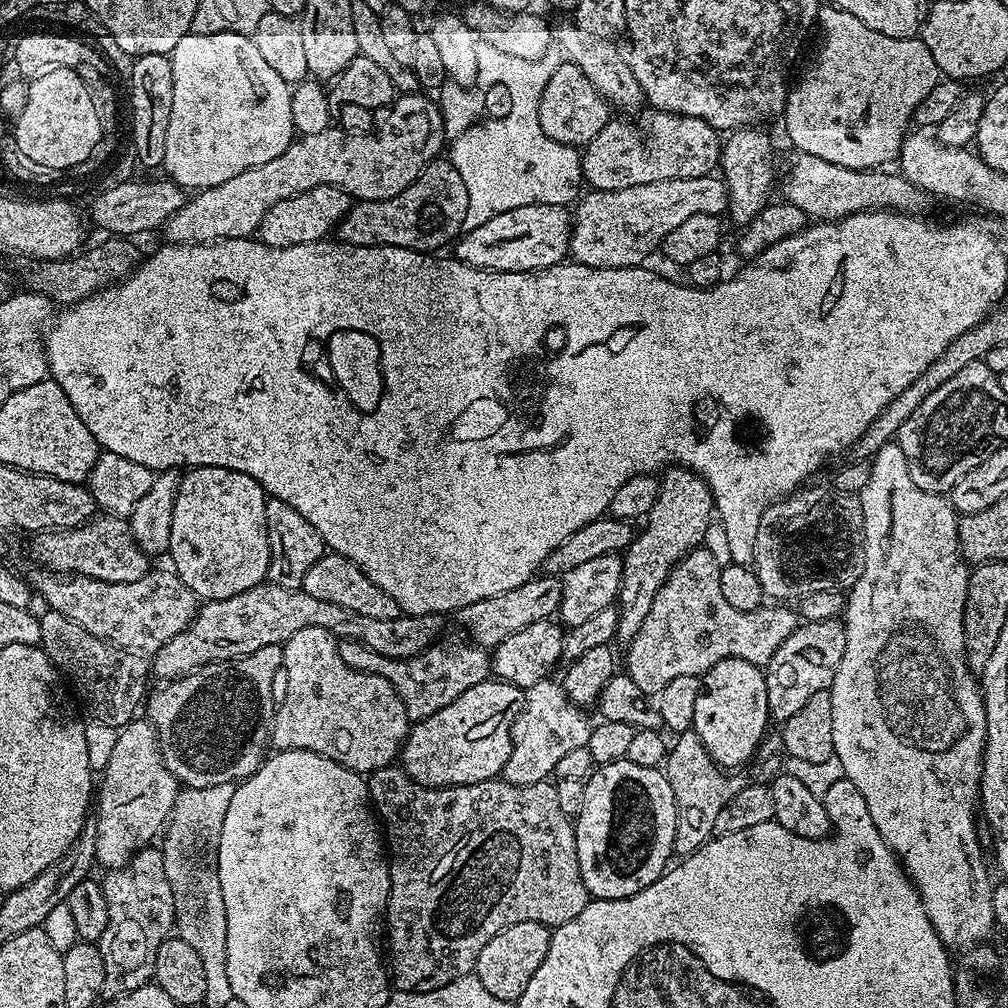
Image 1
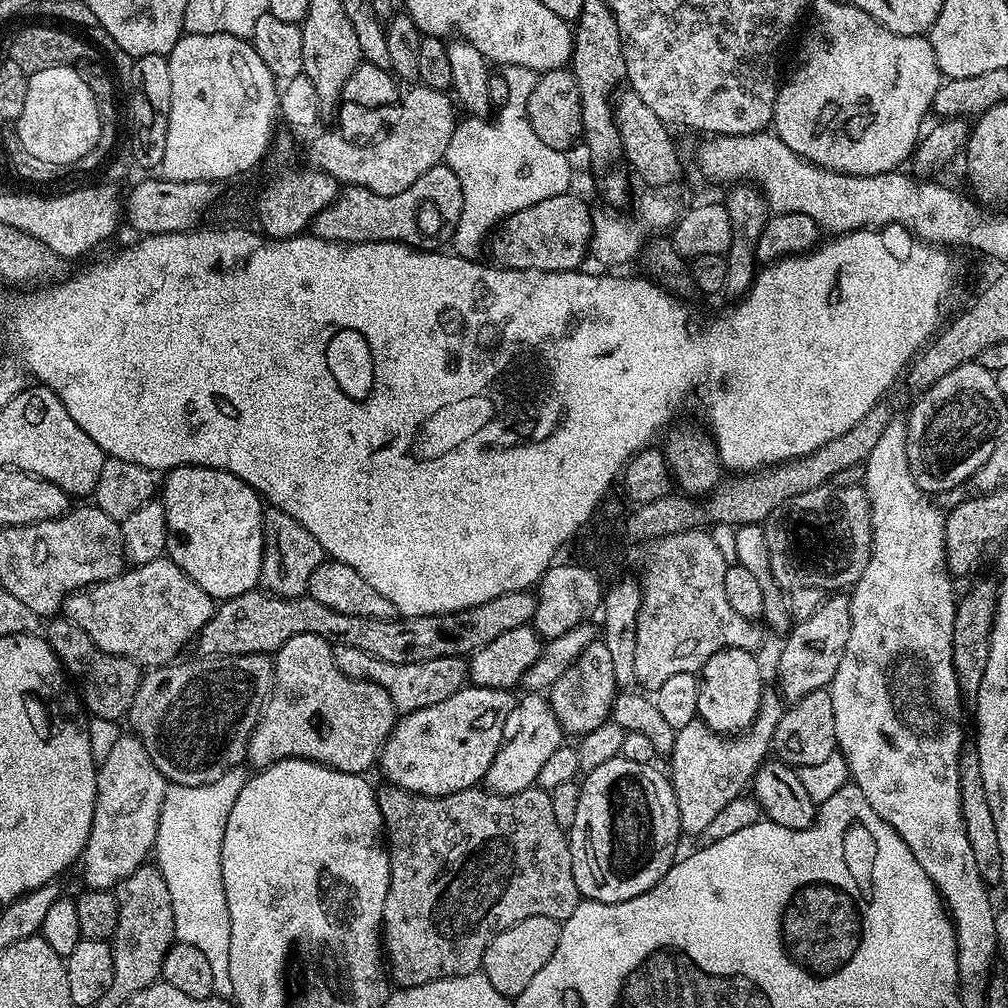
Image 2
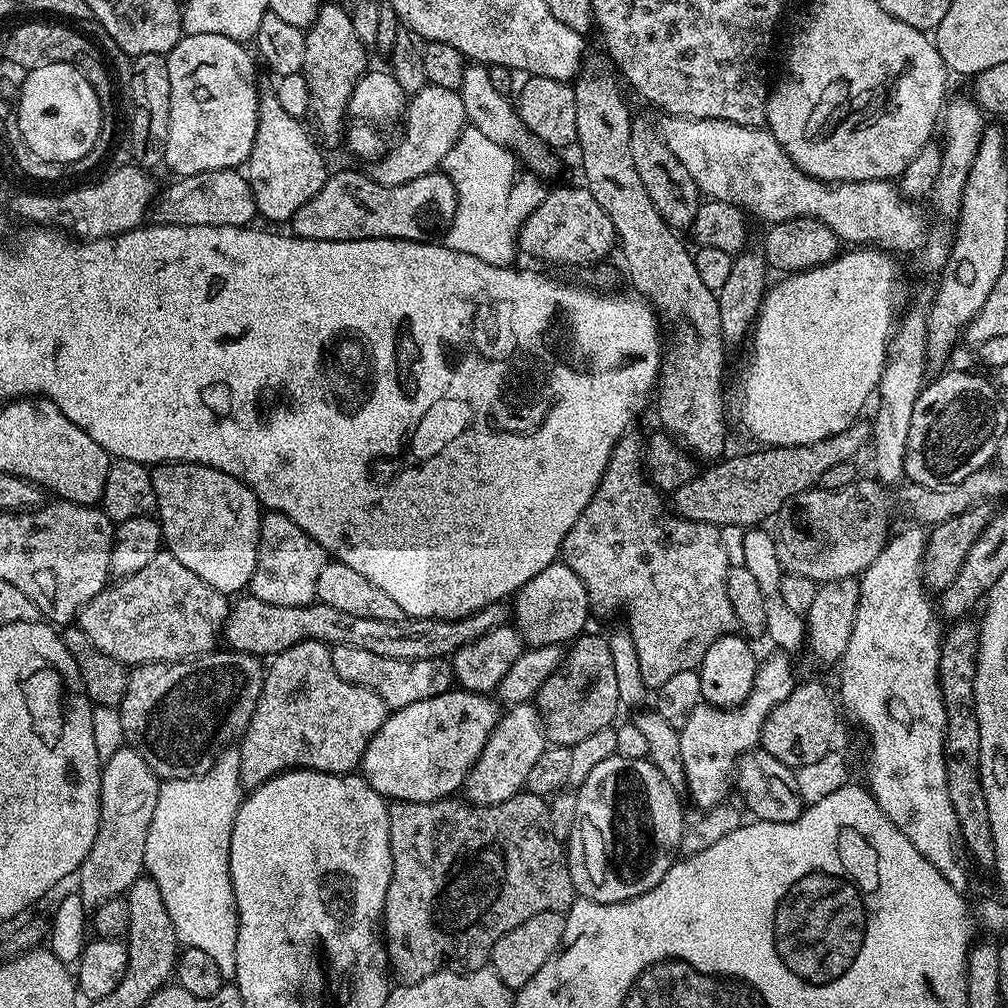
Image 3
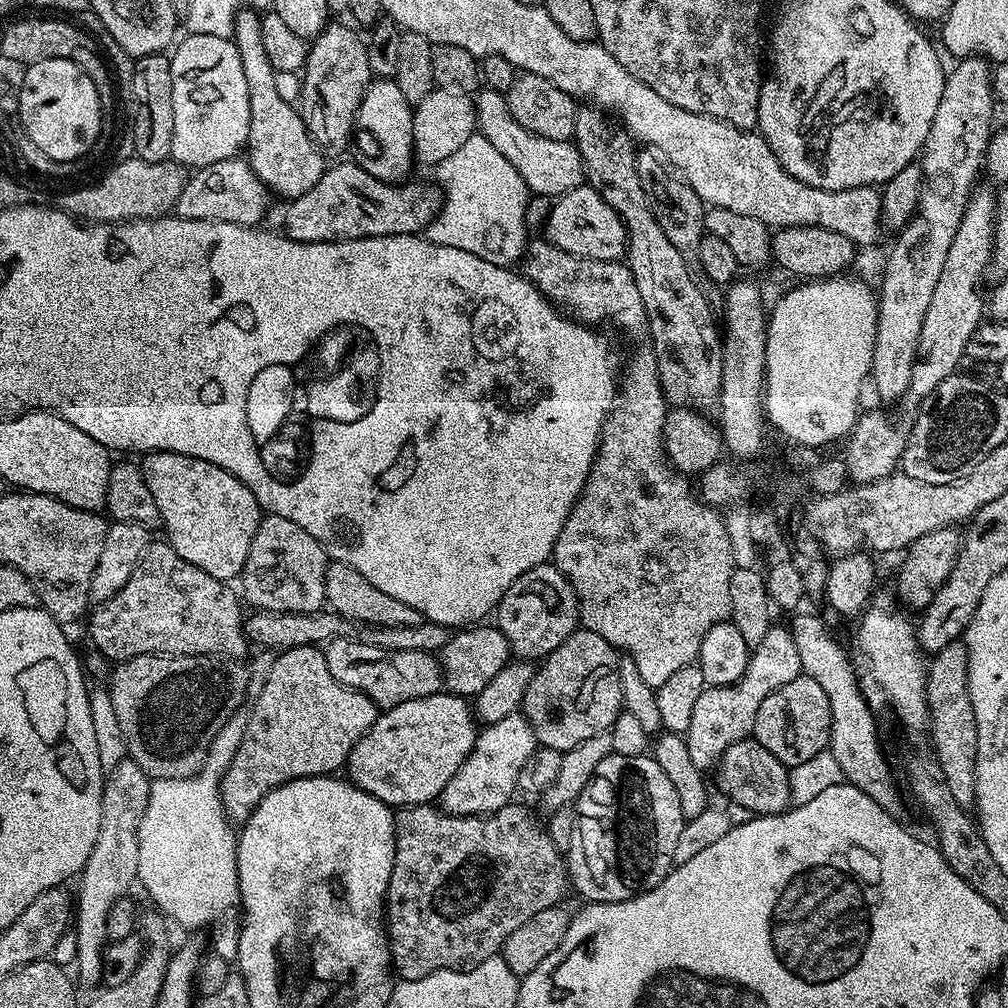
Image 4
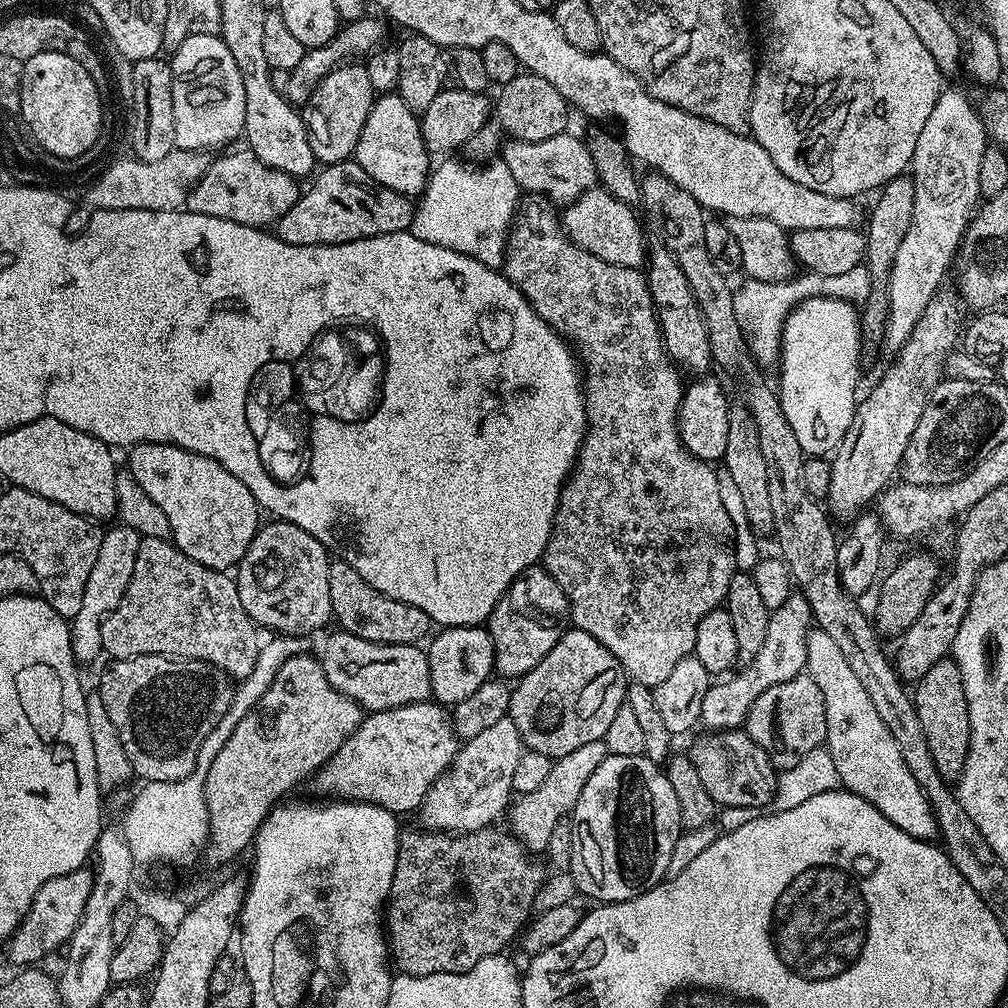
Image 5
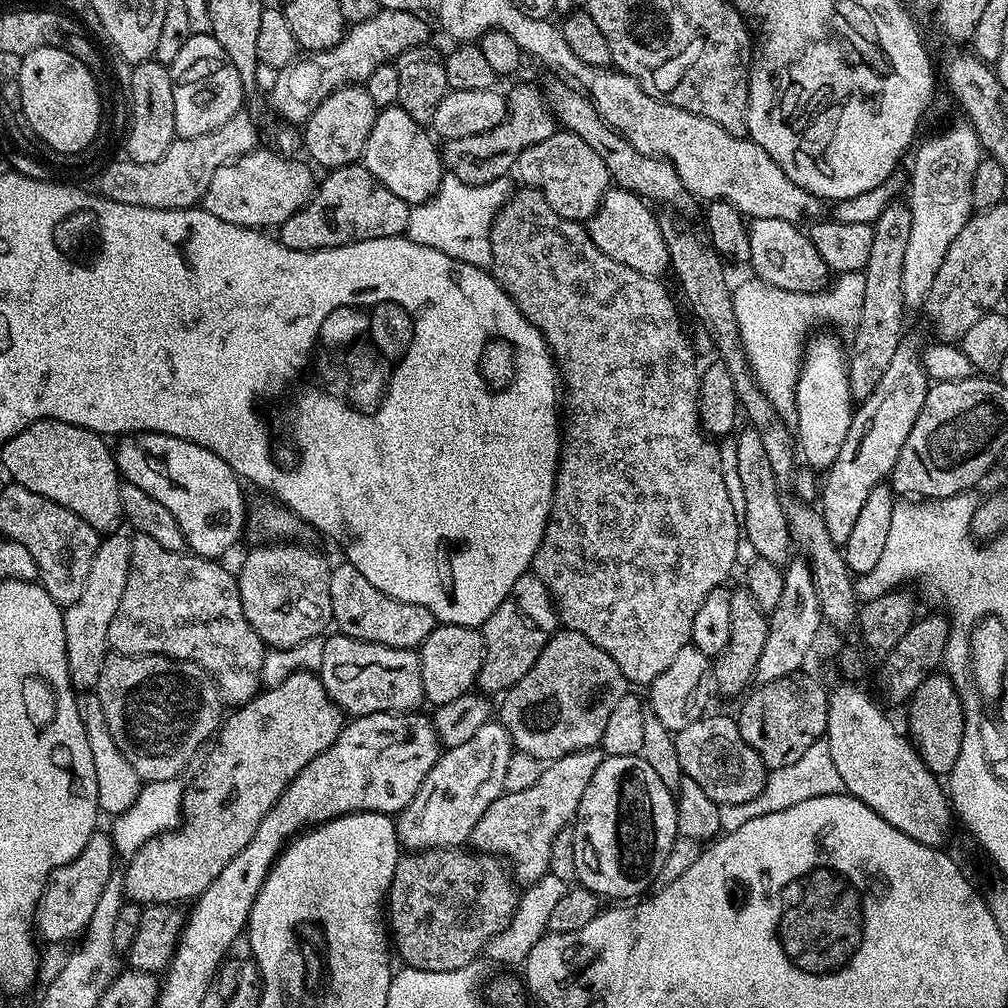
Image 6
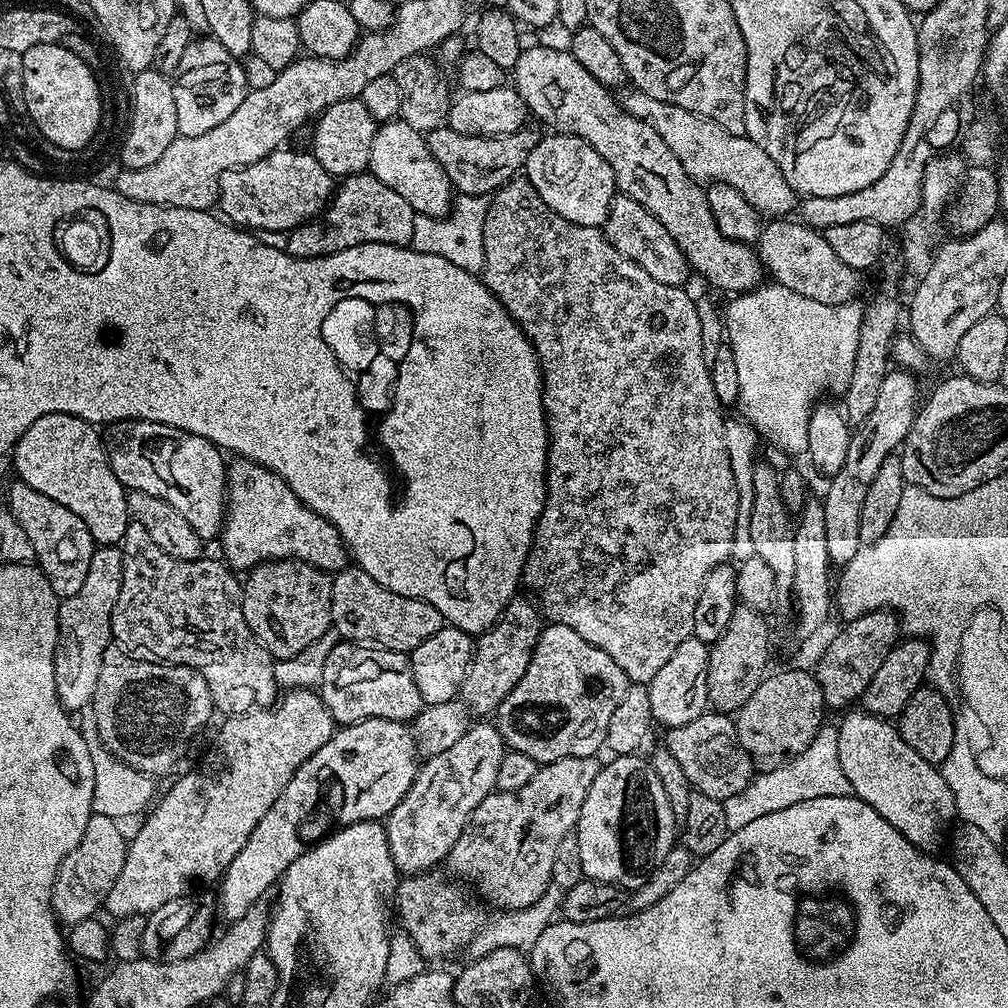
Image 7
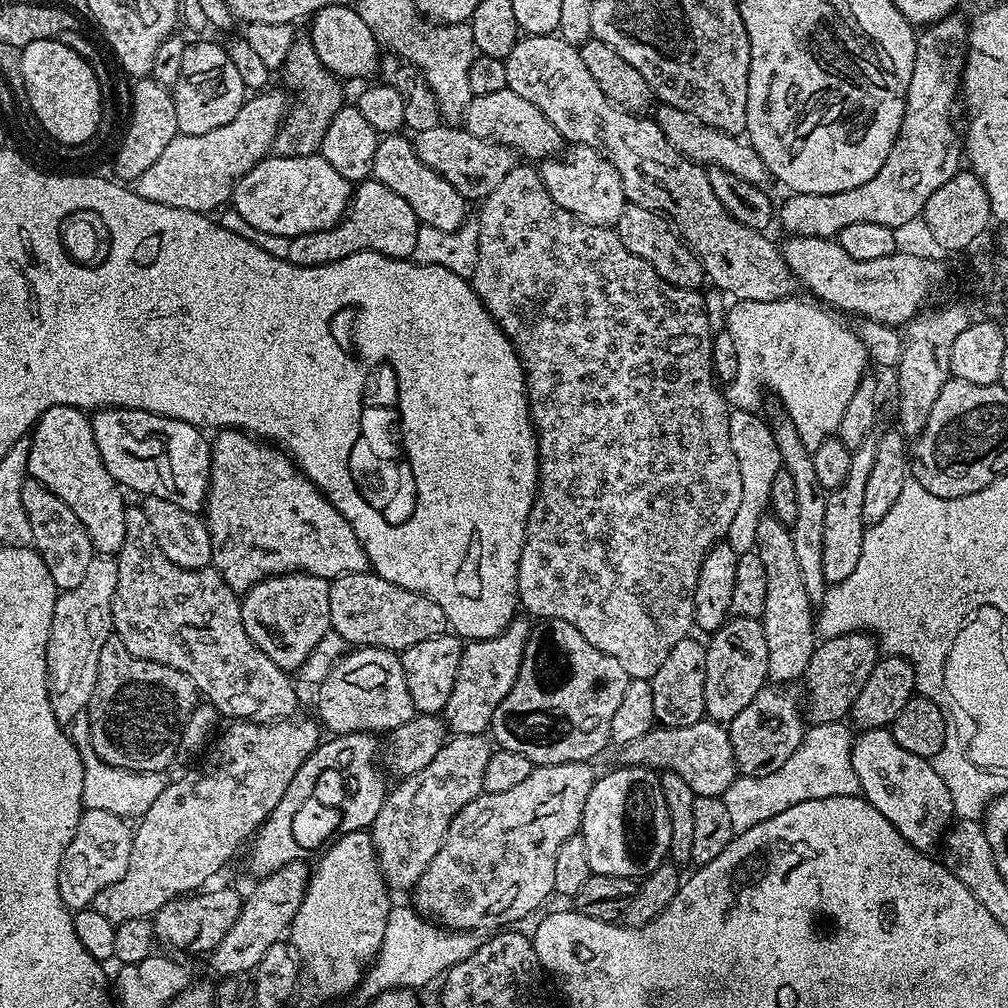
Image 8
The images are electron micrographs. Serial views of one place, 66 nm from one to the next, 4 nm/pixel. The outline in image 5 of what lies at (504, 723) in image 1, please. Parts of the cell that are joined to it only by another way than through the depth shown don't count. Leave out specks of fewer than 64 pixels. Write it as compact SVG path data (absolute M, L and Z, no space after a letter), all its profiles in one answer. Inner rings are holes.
M435 702L370 712L342 742L338 754L317 770L314 783L324 798L358 800L397 814L415 813L430 786L451 766L457 747L451 715Z

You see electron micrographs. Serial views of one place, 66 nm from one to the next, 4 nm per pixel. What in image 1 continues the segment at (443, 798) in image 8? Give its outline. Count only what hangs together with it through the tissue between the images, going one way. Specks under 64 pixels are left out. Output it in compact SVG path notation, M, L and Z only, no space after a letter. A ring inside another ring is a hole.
M549 678L542 682L534 682L534 686L526 689L524 694L524 711L516 718L516 724L512 728L512 749L510 758L506 758L506 766L502 773L502 779L514 786L530 786L534 782L548 780L555 773L559 760L566 753L575 748L587 748L588 739L594 727L593 721L588 721L588 716L583 707L577 706L569 700L559 683Z

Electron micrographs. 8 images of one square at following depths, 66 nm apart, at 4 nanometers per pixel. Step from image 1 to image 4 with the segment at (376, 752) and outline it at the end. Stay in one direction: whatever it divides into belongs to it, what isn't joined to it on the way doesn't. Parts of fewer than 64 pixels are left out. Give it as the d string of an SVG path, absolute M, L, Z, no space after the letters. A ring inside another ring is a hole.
M307 644L283 649L273 659L262 690L251 701L249 720L246 722L241 745L220 785L221 802L228 819L232 822L247 820L266 793L286 782L307 776L339 773L339 768L341 771L345 767L349 754L364 737L366 730L370 730L377 715L376 703L369 696L347 688L338 682L338 678L334 678L334 674L330 674L330 666L326 666L326 658L319 647Z

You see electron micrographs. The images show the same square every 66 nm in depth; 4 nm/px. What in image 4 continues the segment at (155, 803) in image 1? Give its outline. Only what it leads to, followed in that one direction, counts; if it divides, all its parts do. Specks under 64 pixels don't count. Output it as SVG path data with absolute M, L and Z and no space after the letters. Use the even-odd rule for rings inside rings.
M130 758L107 773L102 794L102 826L98 842L90 850L90 858L78 877L80 893L74 896L74 931L77 936L77 956L74 972L84 984L100 984L104 974L104 949L110 941L106 934L106 917L110 906L125 899L137 883L138 830L150 794L150 777Z

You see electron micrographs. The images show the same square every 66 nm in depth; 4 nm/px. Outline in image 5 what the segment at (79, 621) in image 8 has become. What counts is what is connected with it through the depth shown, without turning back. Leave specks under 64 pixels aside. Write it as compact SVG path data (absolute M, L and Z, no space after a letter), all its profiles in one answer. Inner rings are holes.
M117 523L116 528L107 529L102 538L102 546L98 550L98 559L94 561L94 570L90 570L90 578L86 578L86 594L82 594L82 610L71 617L72 653L77 661L92 660L102 652L101 619L114 611L122 602L126 590L130 586L130 578L134 574L134 566L138 562L138 550L142 537L125 524Z

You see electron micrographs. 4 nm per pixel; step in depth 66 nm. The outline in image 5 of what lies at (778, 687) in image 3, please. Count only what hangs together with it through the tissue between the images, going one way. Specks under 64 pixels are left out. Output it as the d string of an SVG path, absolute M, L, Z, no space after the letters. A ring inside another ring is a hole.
M794 590L790 594L790 598L786 598L786 602L782 602L782 606L771 609L768 613L768 625L766 626L766 639L762 642L762 647L759 648L758 654L754 654L754 658L750 663L743 665L739 670L740 673L737 676L729 675L727 678L729 680L724 680L721 682L713 682L713 684L706 690L706 699L702 701L702 714L700 715L700 724L708 730L736 730L741 727L747 721L748 715L750 714L750 706L754 706L754 698L758 698L758 694L762 694L762 690L770 690L770 686L778 686L778 682L790 682L790 678L801 675L806 669L806 638L808 637L809 628L813 627L814 621L812 618L812 611L810 606L806 602L806 598L799 590Z

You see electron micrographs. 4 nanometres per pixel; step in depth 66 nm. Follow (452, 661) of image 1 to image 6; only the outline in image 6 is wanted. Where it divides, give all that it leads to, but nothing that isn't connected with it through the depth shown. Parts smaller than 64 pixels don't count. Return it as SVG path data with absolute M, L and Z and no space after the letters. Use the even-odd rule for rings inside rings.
M332 635L324 641L326 650L318 675L341 712L352 718L379 712L414 712L425 703L419 651Z

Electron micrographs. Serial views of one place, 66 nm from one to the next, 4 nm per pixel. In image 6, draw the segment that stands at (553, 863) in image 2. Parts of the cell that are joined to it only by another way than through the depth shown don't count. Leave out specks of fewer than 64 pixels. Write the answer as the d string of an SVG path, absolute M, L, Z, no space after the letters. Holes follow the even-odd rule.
M461 846L459 848L425 848L423 850L412 850L401 855L399 862L396 863L394 878L390 882L390 890L386 901L386 920L390 925L390 940L394 945L395 955L397 957L400 955L404 959L403 963L409 968L430 970L431 972L462 970L475 965L477 963L476 955L479 957L483 953L487 943L507 926L510 920L514 918L516 909L520 907L521 893L518 890L516 892L516 888L518 889L518 884L510 871L509 865L501 857L486 852L469 850L467 847Z

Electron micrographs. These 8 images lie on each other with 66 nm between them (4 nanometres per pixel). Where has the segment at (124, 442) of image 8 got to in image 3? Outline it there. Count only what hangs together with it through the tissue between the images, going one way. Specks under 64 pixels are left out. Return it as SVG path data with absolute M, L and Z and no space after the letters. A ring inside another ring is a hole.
M165 462L151 469L152 485L156 495L156 512L160 521L163 547L182 566L194 570L202 582L214 586L214 590L225 594L240 594L251 585L254 566L258 558L260 541L260 518L262 505L251 488L243 480L234 478L217 468L201 464L178 464Z

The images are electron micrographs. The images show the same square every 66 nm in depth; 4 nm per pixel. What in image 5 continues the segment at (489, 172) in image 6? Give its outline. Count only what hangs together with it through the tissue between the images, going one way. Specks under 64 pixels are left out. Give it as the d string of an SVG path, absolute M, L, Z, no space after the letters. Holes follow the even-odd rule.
M521 71L520 75L510 78L510 82L499 85L498 92L500 97L494 100L494 118L489 119L483 128L478 130L478 134L474 134L474 138L470 138L468 143L464 145L462 152L469 161L472 162L488 162L493 159L501 151L502 139L500 135L505 132L505 137L513 140L525 140L526 142L542 142L546 138L554 138L561 135L565 131L564 128L568 124L568 112L570 113L570 105L567 100L562 98L562 94L554 86L550 86L550 82L546 82L546 78L538 78L530 71Z

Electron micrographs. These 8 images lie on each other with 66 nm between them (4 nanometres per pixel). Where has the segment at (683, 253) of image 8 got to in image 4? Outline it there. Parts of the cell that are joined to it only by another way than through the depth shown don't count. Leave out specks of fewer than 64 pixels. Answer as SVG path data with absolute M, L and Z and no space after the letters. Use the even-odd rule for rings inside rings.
M587 182L574 190L555 197L554 203L547 209L547 239L562 250L587 260L619 261L628 250L628 232L622 218L604 201Z

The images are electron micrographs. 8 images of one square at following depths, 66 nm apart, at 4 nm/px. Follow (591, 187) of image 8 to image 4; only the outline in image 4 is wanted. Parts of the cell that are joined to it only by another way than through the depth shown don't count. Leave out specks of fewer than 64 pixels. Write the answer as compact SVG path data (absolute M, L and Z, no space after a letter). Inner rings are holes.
M485 87L477 91L474 103L479 135L485 136L490 146L494 146L494 150L498 150L498 154L502 154L502 158L506 158L506 162L514 166L514 170L522 176L529 193L555 198L585 183L584 163L575 143L542 138L526 130L508 111L505 97L492 88Z

